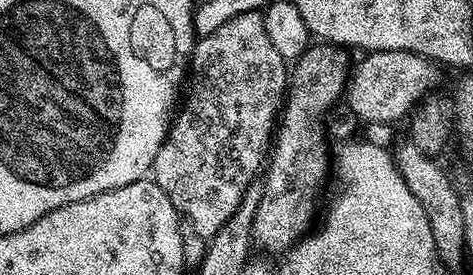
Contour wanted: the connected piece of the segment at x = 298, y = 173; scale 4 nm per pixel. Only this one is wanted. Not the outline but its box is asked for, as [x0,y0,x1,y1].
[253,42,351,254]

